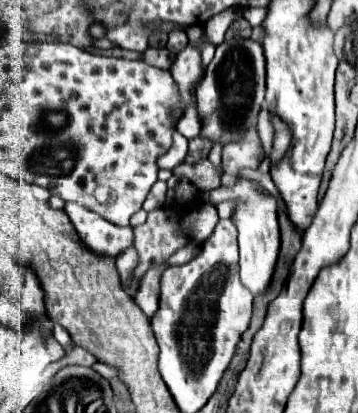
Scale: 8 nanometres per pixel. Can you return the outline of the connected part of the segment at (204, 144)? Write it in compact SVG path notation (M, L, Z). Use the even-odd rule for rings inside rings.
M200 136L192 138L192 140L190 140L188 154L186 154L186 160L184 160L184 162L194 164L194 162L198 162L198 160L204 160L204 158L208 156L210 148L212 148L212 142L208 142L208 138L200 138Z

